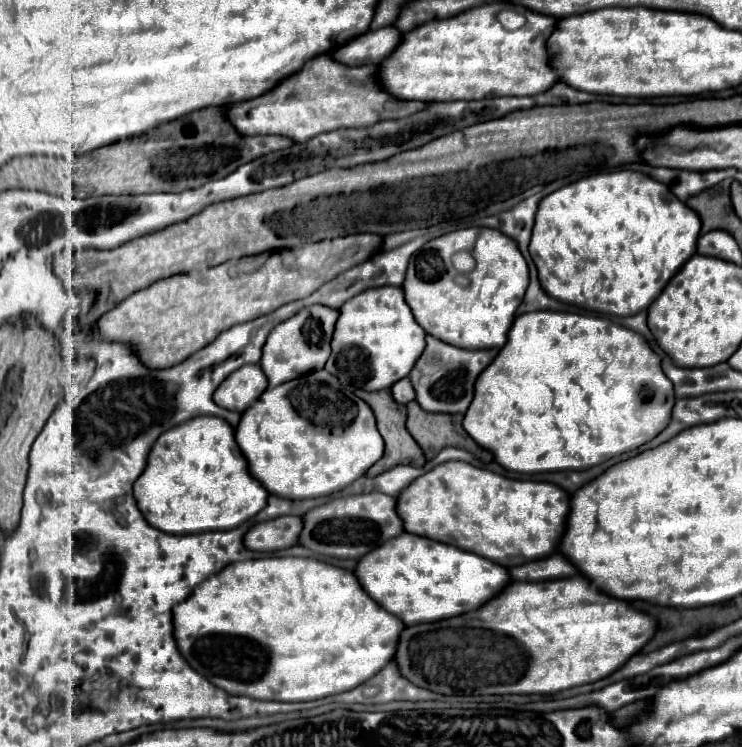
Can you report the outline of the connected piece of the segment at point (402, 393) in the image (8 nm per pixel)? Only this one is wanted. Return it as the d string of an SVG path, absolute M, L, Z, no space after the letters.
M409 378L399 380L399 382L391 388L391 392L393 392L393 398L395 398L399 404L407 404L407 402L415 400L415 390L413 390L413 384L411 384Z

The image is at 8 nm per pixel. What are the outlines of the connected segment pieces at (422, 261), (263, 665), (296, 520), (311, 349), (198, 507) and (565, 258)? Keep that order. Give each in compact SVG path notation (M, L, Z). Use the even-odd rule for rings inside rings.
M479 226L455 230L427 242L411 256L403 282L405 300L419 326L447 344L471 350L503 348L527 286L529 270L517 242L499 230ZM459 250L469 250L477 260L477 266L467 274L457 272L451 264L451 256Z
M259 558L259 560L247 560L247 562L235 562L231 566L225 566L219 574L207 578L203 586L197 586L195 594L187 598L187 602L181 602L175 606L173 614L175 624L175 640L179 638L179 652L187 658L187 662L199 670L209 682L215 686L221 686L223 690L239 696L249 696L257 700L275 700L275 698L299 698L299 700L277 700L277 702L303 702L303 700L317 700L331 694L353 690L355 686L367 682L373 674L377 674L387 662L391 662L397 654L399 638L405 628L405 624L391 612L383 610L373 598L363 590L357 576L353 572L347 572L339 566L317 562L311 558Z
M281 516L275 520L255 524L243 538L245 546L257 552L273 552L299 544L299 534L303 530L301 516Z
M313 304L313 306L299 310L295 316L277 324L271 330L271 334L267 336L267 342L263 346L263 358L259 364L269 380L269 388L295 380L309 372L321 370L325 366L325 362L331 354L331 338L333 338L337 318L339 318L339 310L333 310L323 304Z
M217 416L187 420L157 438L133 494L145 520L167 534L231 530L251 520L267 504L267 490L249 474L235 442L235 428Z
M621 169L597 172L545 196L535 216L529 244L539 282L549 296L584 306L591 311L615 316L633 316L647 310L677 270L697 252L701 218L683 204L663 182L641 172Z

